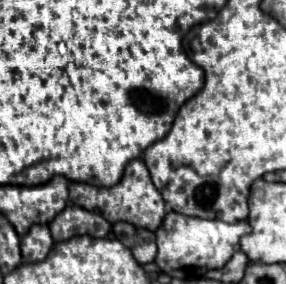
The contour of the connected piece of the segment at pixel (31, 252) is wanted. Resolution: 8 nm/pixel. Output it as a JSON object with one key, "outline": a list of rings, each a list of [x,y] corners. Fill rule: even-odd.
{"outline":[[[34,224],[28,234],[20,240],[20,250],[24,256],[24,262],[40,262],[46,258],[50,252],[54,240],[50,236],[48,226],[44,224]]]}

